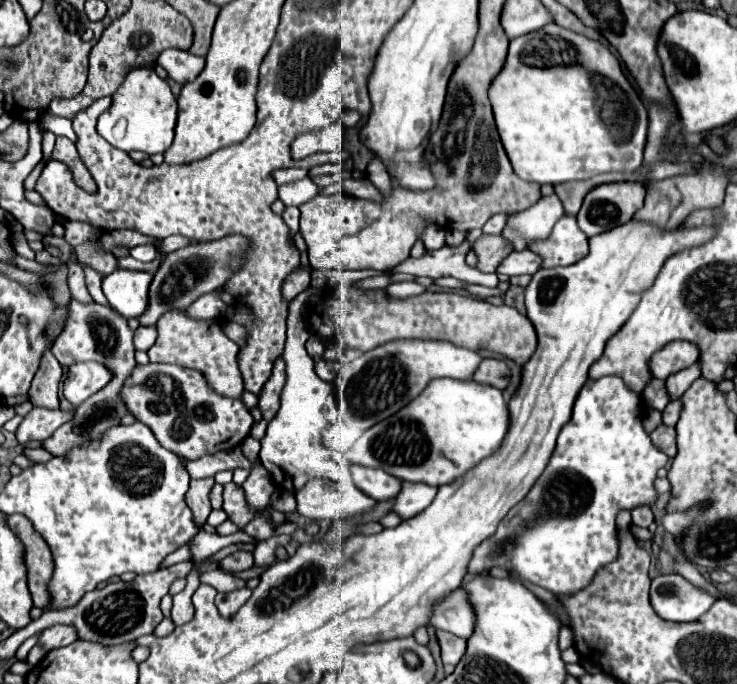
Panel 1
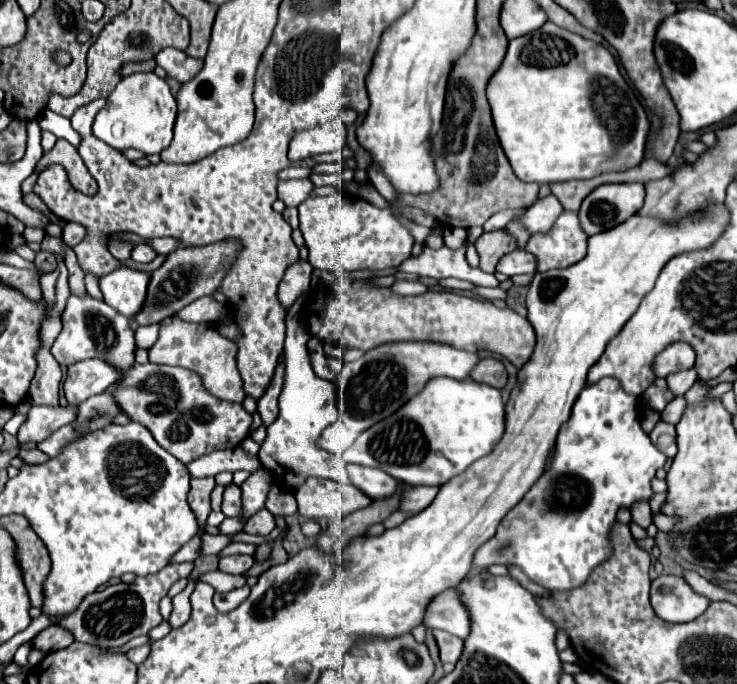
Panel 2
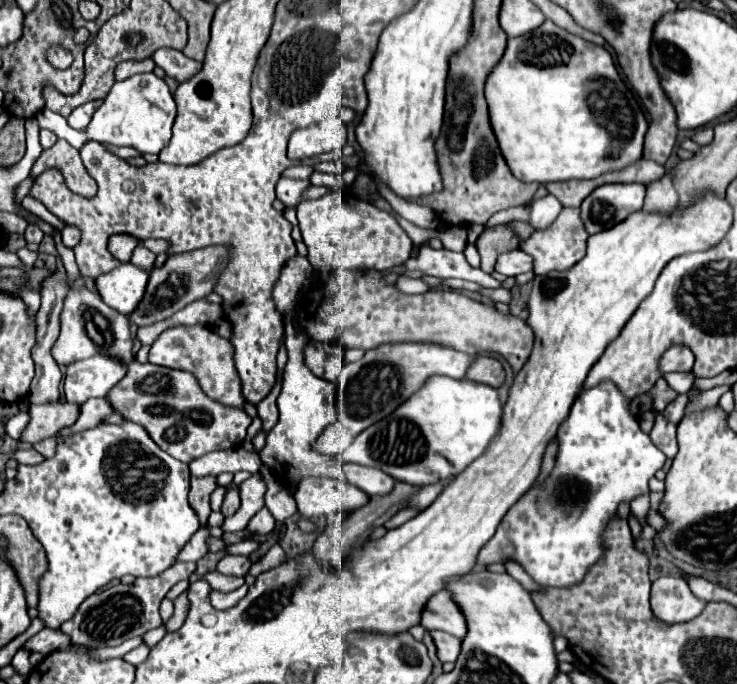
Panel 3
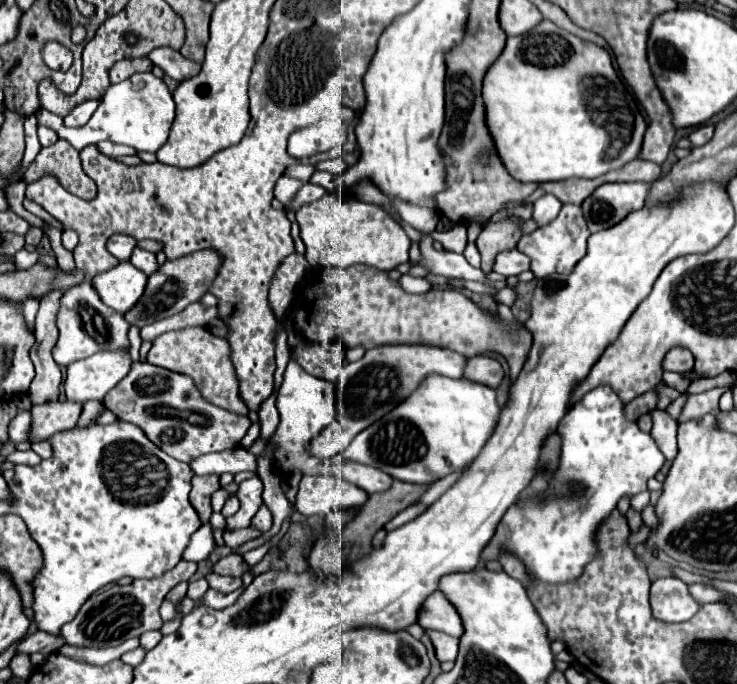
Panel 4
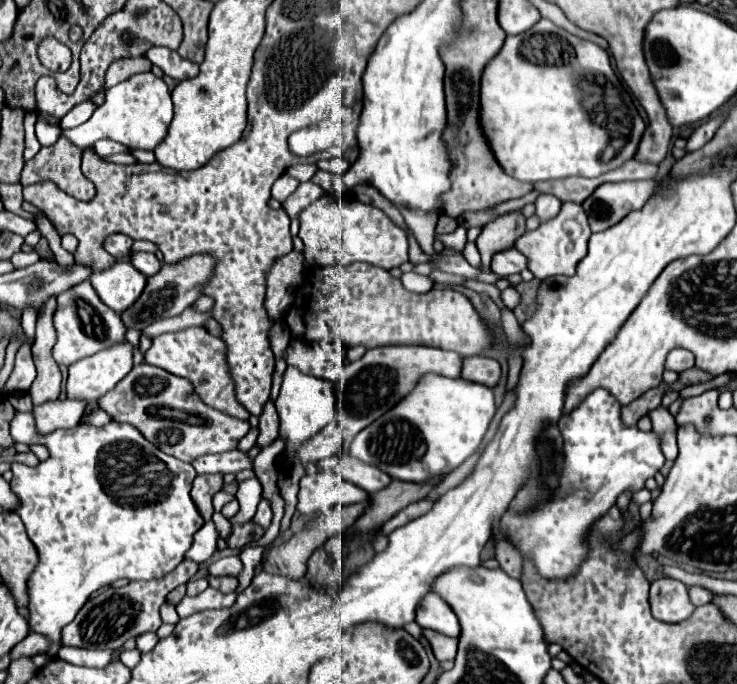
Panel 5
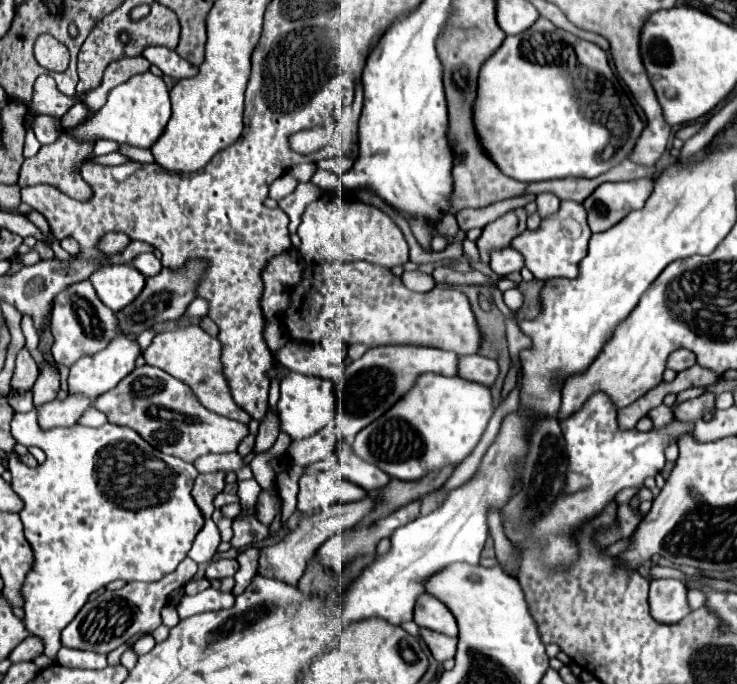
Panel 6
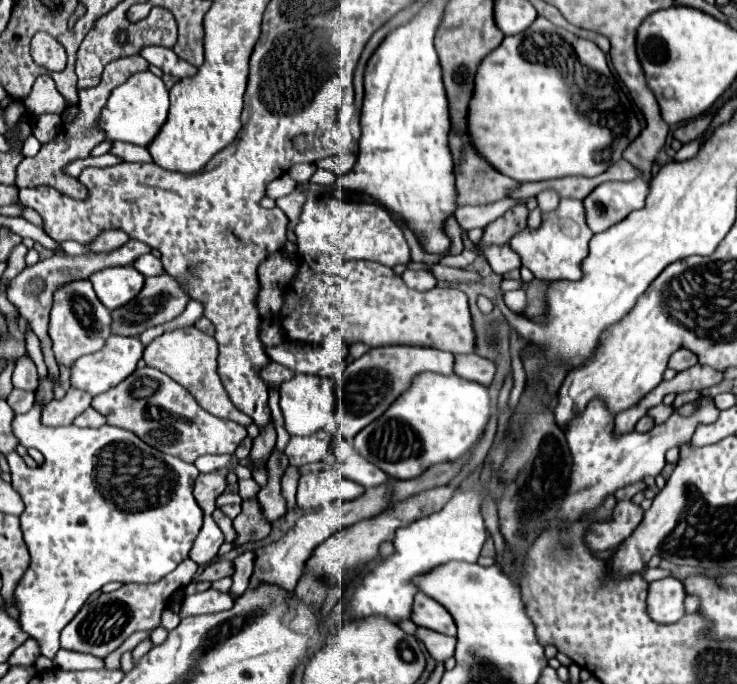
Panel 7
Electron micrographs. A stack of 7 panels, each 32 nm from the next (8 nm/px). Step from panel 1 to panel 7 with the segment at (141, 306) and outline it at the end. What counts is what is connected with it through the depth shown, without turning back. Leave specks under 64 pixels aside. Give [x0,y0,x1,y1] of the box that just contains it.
[90,266,144,310]

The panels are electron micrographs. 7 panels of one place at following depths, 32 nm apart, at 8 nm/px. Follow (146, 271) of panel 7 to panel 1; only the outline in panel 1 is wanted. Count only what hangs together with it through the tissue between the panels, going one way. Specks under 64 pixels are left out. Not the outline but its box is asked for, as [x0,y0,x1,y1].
[130,244,156,262]

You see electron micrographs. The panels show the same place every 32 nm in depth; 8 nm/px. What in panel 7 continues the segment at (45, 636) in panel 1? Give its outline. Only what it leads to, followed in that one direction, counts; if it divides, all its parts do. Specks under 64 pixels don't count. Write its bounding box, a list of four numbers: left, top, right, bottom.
[10,640,40,666]

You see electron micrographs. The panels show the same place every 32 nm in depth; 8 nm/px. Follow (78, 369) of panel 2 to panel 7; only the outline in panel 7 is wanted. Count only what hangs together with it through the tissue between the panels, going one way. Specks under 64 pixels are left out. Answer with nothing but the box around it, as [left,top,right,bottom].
[70,336,144,396]

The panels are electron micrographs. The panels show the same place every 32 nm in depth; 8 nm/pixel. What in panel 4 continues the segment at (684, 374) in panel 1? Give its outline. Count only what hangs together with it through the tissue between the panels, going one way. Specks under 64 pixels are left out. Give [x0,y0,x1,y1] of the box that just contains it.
[664,372,690,394]

